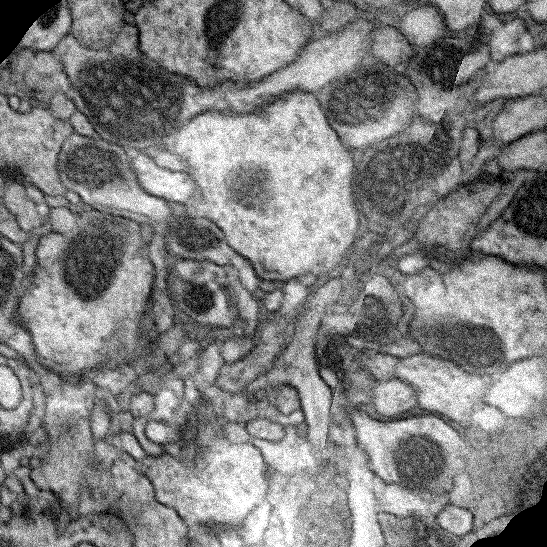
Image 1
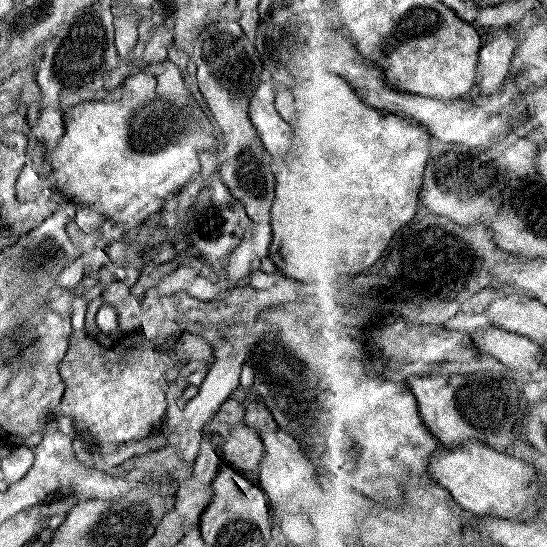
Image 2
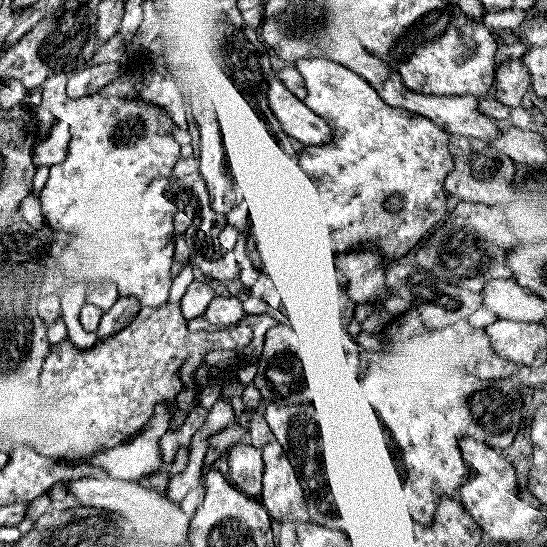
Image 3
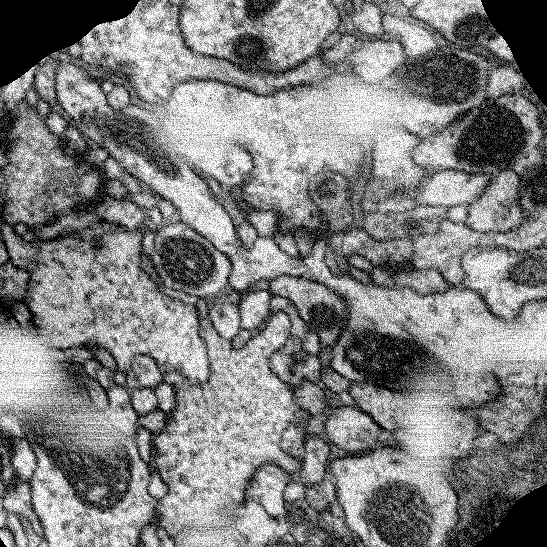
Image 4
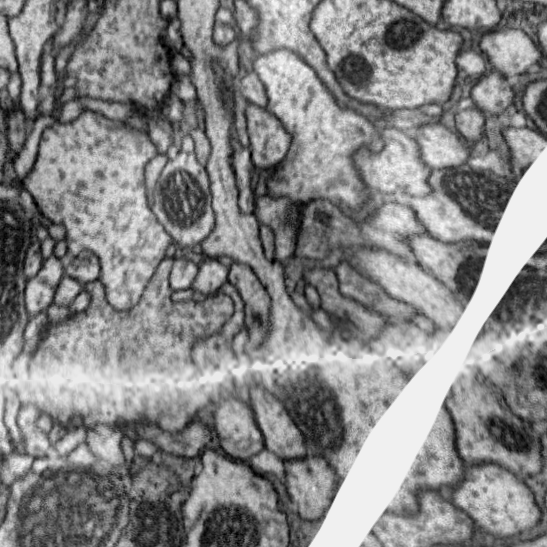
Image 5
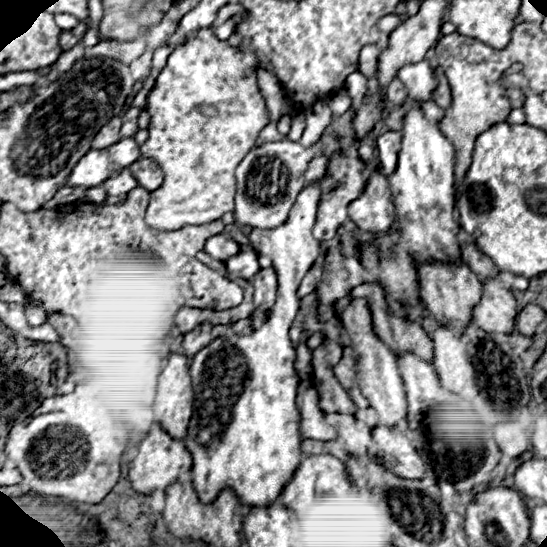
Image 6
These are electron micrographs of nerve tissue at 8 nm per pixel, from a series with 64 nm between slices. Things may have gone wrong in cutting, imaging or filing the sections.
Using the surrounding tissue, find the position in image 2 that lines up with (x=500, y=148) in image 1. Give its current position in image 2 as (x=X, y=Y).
(x=496, y=328)

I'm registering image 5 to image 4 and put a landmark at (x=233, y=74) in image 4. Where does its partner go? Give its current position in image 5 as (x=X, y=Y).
(x=329, y=77)

